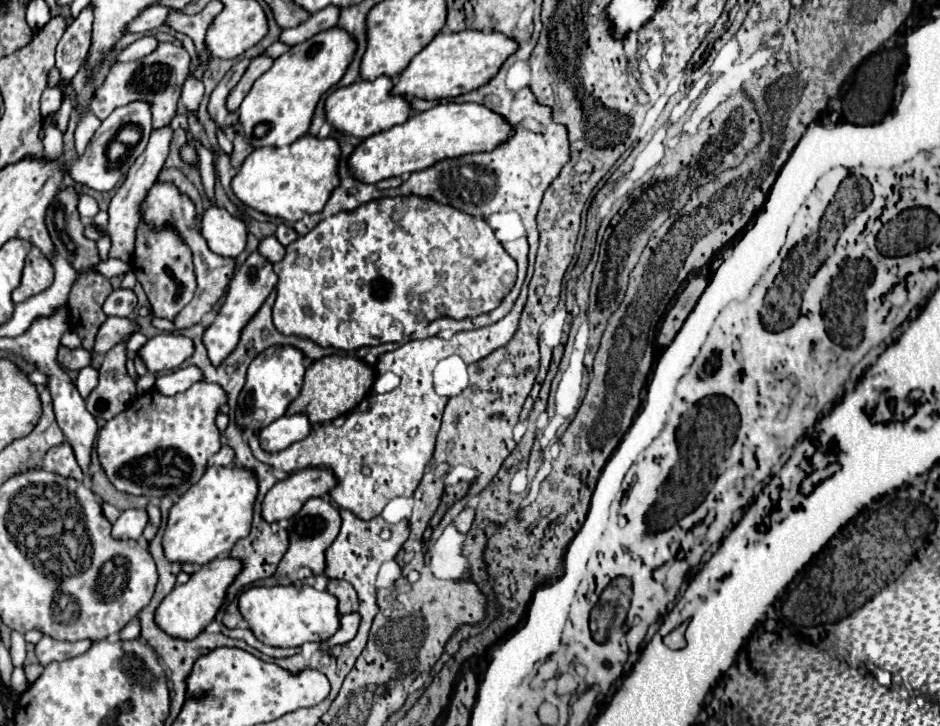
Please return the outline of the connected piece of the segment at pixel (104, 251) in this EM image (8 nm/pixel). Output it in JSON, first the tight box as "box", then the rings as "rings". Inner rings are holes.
{"box":[94,223,111,261],"rings":[[[95,223],[94,226],[96,227],[96,229],[98,229],[98,231],[100,231],[101,235],[100,241],[96,242],[98,255],[100,255],[100,259],[102,259],[102,261],[106,261],[106,259],[108,259],[108,249],[110,249],[111,247],[109,235],[107,234],[104,227],[96,225]]]}

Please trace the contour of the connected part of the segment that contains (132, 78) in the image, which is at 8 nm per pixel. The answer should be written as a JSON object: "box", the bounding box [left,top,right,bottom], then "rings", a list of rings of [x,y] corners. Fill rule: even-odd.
{"box":[90,43,190,129],"rings":[[[160,43],[150,55],[138,61],[114,63],[102,87],[96,89],[90,101],[90,111],[98,119],[104,119],[108,117],[108,113],[112,113],[112,109],[120,105],[128,105],[130,101],[136,101],[136,99],[150,101],[152,103],[152,127],[158,129],[160,125],[166,125],[168,121],[172,121],[180,93],[182,93],[182,85],[188,75],[190,75],[188,51],[184,47],[174,47],[172,43]]]}

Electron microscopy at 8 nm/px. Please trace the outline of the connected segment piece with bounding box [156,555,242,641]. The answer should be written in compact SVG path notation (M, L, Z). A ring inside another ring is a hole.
M230 555L216 557L214 561L202 565L184 585L176 585L160 603L156 609L156 623L172 637L190 641L192 637L198 637L216 617L216 613L222 609L226 601L228 587L242 571L242 561Z

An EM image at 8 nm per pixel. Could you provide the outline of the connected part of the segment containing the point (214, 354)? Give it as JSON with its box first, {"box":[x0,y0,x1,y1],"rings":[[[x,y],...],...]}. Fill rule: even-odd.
{"box":[204,249,278,365],"rings":[[[258,249],[238,267],[236,277],[232,279],[232,285],[230,285],[230,291],[224,299],[224,305],[220,307],[214,323],[204,333],[204,345],[206,345],[210,361],[214,365],[224,361],[228,357],[228,353],[232,353],[232,349],[236,347],[236,341],[240,339],[240,329],[254,317],[254,313],[260,309],[260,305],[266,301],[266,297],[272,293],[276,283],[278,283],[278,277],[272,271],[272,263]]]}

